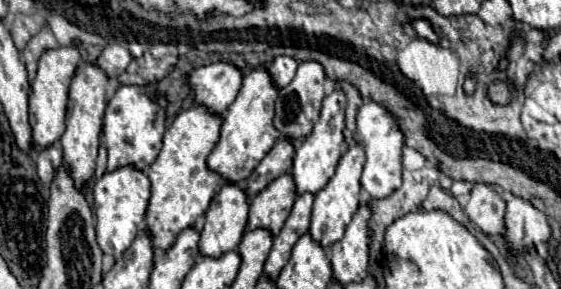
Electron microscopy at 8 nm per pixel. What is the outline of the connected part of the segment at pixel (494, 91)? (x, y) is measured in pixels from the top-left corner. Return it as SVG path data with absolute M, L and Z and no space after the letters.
M494 82L488 90L488 96L498 104L506 104L512 98L512 86L508 86L506 82Z

